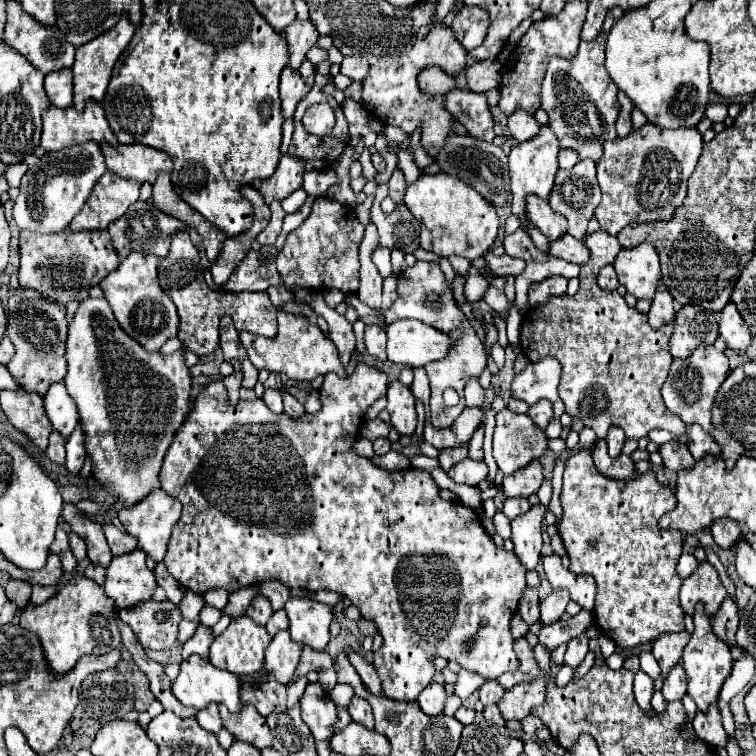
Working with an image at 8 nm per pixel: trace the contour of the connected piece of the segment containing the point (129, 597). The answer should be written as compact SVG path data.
M133 550L113 558L107 566L103 590L109 598L115 600L117 608L131 608L153 596L157 582L145 560L147 554L143 550Z

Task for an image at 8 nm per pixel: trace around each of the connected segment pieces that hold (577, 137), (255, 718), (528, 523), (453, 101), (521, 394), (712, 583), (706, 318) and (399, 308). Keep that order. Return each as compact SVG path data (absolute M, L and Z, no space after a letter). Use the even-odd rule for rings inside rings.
M605 34L591 42L581 42L573 58L551 58L543 88L541 108L549 114L549 126L555 132L561 148L573 148L581 158L599 160L603 154L603 142L615 140L615 120L619 114L617 86L605 70Z
M219 704L219 712L223 718L223 726L237 740L249 742L259 750L265 746L271 746L273 736L269 732L269 726L267 726L265 718L255 710L253 704L243 704L239 714L231 714L231 712L227 712L227 708L223 708L223 704Z
M535 504L531 506L523 516L511 520L511 530L513 530L513 544L515 544L515 554L523 562L527 570L533 570L535 564L539 562L539 552L541 552L541 528L545 520L545 512L549 508L545 504Z
M453 88L445 98L447 110L457 118L459 124L467 128L467 132L485 142L493 142L495 120L487 106L485 94L477 94L471 90Z
M547 356L539 362L527 362L525 370L513 378L511 394L525 400L529 406L541 398L547 398L553 404L554 418L559 420L565 412L565 405L557 392L559 380L561 364L553 356Z
M707 560L697 566L697 570L683 580L681 586L681 608L685 614L693 614L695 604L703 602L707 616L713 616L727 596L727 590L719 578L719 572Z
M695 304L683 306L675 316L675 330L669 340L671 356L687 358L695 348L713 344L719 336L719 322L715 312L707 312Z
M417 260L413 268L407 268L405 272L399 274L397 282L399 282L397 284L397 300L385 312L385 320L395 322L401 318L413 318L413 320L419 320L423 324L429 324L429 326L449 334L449 338L451 338L449 354L443 360L437 360L437 362L431 362L425 366L427 376L431 380L431 404L429 404L431 406L431 422L435 428L447 428L453 424L453 420L465 408L465 398L463 398L465 384L473 378L479 378L483 374L483 370L487 368L487 356L483 352L483 342L477 336L477 332L473 330L471 320L459 310L439 264ZM447 388L453 388L459 394L457 406L445 406L443 392Z

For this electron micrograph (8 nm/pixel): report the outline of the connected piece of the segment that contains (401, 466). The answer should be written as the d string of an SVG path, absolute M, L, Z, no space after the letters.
M389 450L389 452L383 454L383 456L375 456L373 462L375 462L377 466L389 470L389 472L407 470L407 468L411 467L411 460L409 460L407 456L403 456L403 454L399 454L399 452L395 452L395 450Z

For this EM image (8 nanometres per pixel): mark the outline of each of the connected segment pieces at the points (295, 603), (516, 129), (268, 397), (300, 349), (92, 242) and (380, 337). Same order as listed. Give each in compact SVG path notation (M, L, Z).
M289 598L285 612L291 622L289 634L293 640L315 650L325 650L329 642L329 624L333 620L329 606L309 598Z
M517 108L513 114L509 114L509 122L507 128L511 132L513 138L517 138L519 142L525 142L529 138L533 138L539 132L539 124L533 118L533 114L523 112L521 108Z
M265 388L263 392L263 402L269 406L271 412L283 412L283 402L281 402L281 394L273 388Z
M279 310L279 332L275 338L257 336L243 330L239 332L239 340L257 370L267 368L269 372L281 372L287 374L291 380L313 380L319 374L327 374L327 372L347 376L333 340L327 334L323 334L317 324L309 324L305 316Z
M23 230L19 238L21 268L19 284L43 292L49 300L67 304L71 300L87 300L87 288L97 286L109 272L119 264L117 252L111 246L107 230L93 232L59 232L59 234L37 234Z
M369 324L365 328L365 346L367 346L371 356L375 356L379 360L387 360L387 356L385 356L385 340L387 340L387 336L385 336L385 330L381 326Z

